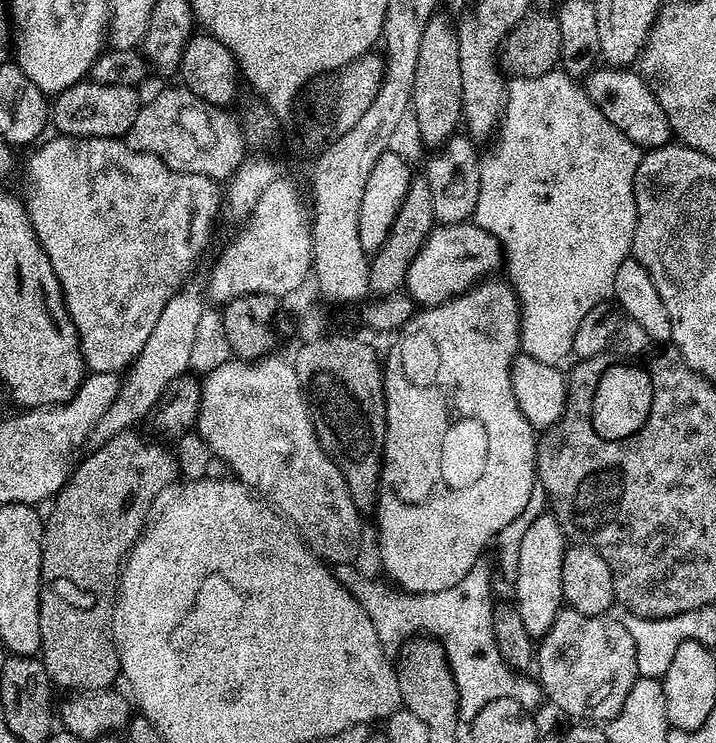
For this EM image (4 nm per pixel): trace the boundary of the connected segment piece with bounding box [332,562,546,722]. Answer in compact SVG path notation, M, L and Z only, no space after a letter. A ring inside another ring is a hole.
M477 562L454 586L446 590L438 590L427 594L409 594L403 590L392 592L393 585L383 579L375 580L372 576L363 576L356 569L355 563L337 564L332 568L334 578L360 605L370 614L374 622L374 630L378 630L378 638L384 643L385 649L396 650L405 642L413 639L417 634L427 634L429 637L440 641L444 646L444 652L448 655L448 665L452 667L452 677L460 691L460 718L461 721L470 722L482 710L482 706L490 706L498 698L510 698L511 696L529 710L536 710L541 703L545 703L546 697L537 681L528 677L528 674L517 674L502 658L502 654L496 645L494 638L494 622L492 621L492 609L494 599L491 590L491 576L493 569L487 568L484 562Z

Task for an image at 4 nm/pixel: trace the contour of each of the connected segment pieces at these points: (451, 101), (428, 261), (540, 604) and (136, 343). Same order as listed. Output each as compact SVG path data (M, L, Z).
M437 11L426 22L422 42L418 50L418 66L414 66L414 86L412 87L411 115L416 115L416 132L428 150L442 147L451 136L457 135L462 124L462 66L458 62L458 38L460 37L454 20Z
M465 222L463 224L441 224L433 228L432 233L426 238L422 250L410 264L408 279L406 281L406 292L420 306L431 306L433 304L445 304L447 300L452 300L468 291L474 284L481 280L491 277L492 272L502 264L502 249L498 238L486 230L482 230L475 222Z
M543 514L523 535L521 552L518 554L518 570L515 580L517 594L515 606L522 614L522 623L534 638L542 638L554 626L564 604L562 594L562 558L566 537L555 516Z
M56 134L53 137L53 140L45 139L35 149L37 152L28 160L28 196L23 197L24 206L28 209L28 217L34 234L42 250L46 250L46 258L50 258L50 266L54 266L54 274L64 291L64 304L68 307L68 313L76 327L76 333L80 339L80 352L84 356L85 365L92 372L120 374L133 364L142 346L146 346L146 341L150 339L150 334L154 334L154 326L158 323L158 317L162 315L162 310L170 297L179 292L191 277L188 275L191 274L192 267L199 262L200 255L203 254L204 247L207 246L208 239L212 236L212 227L216 224L216 211L221 211L222 208L222 192L217 181L211 180L209 176L176 172L154 154L131 148L127 142L115 136L82 138L81 136Z

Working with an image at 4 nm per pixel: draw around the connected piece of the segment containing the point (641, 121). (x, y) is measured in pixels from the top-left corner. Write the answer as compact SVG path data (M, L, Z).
M597 67L586 77L586 91L594 106L598 106L604 117L614 126L618 126L618 130L622 130L622 134L626 134L626 138L630 138L630 142L634 142L637 148L661 148L673 139L674 133L670 122L658 98L648 89L639 71Z

